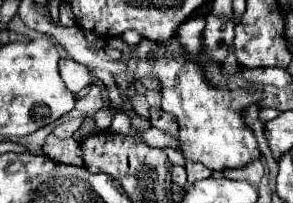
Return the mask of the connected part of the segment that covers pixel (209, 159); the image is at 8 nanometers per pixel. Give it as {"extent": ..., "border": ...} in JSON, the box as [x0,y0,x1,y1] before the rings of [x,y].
{"extent":[155,34,261,172],"border":[[[175,34],[163,42],[163,48],[157,52],[155,70],[161,82],[161,108],[177,120],[179,144],[187,160],[201,162],[209,170],[223,172],[227,168],[245,168],[261,158],[251,128],[241,120],[241,110],[257,102],[261,92],[213,88],[195,66],[195,60],[185,58],[185,50],[179,46]]]}

